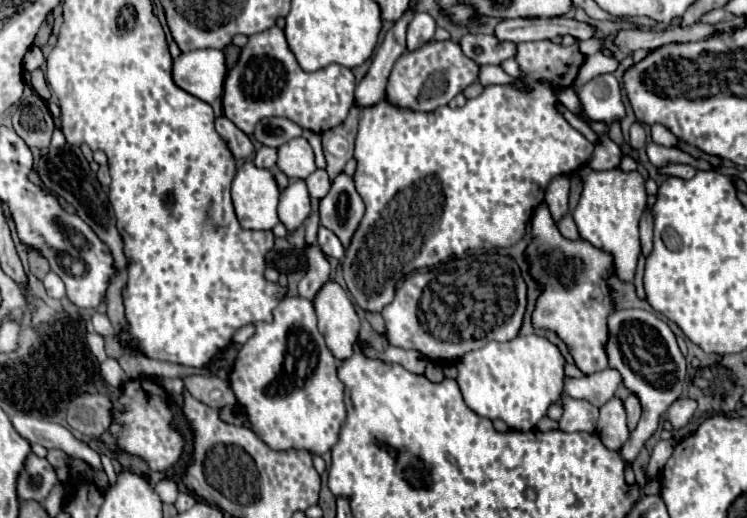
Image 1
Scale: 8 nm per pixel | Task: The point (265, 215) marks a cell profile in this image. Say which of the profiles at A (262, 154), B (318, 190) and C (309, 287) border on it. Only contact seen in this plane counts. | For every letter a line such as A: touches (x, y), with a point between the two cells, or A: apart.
A: touches (258, 166)
B: apart
C: apart

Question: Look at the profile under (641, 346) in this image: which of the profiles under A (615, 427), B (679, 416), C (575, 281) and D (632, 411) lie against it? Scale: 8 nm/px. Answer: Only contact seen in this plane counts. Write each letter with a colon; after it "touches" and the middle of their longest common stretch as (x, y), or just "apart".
A: touches (625, 441)
B: touches (670, 405)
C: touches (607, 338)
D: touches (641, 409)

